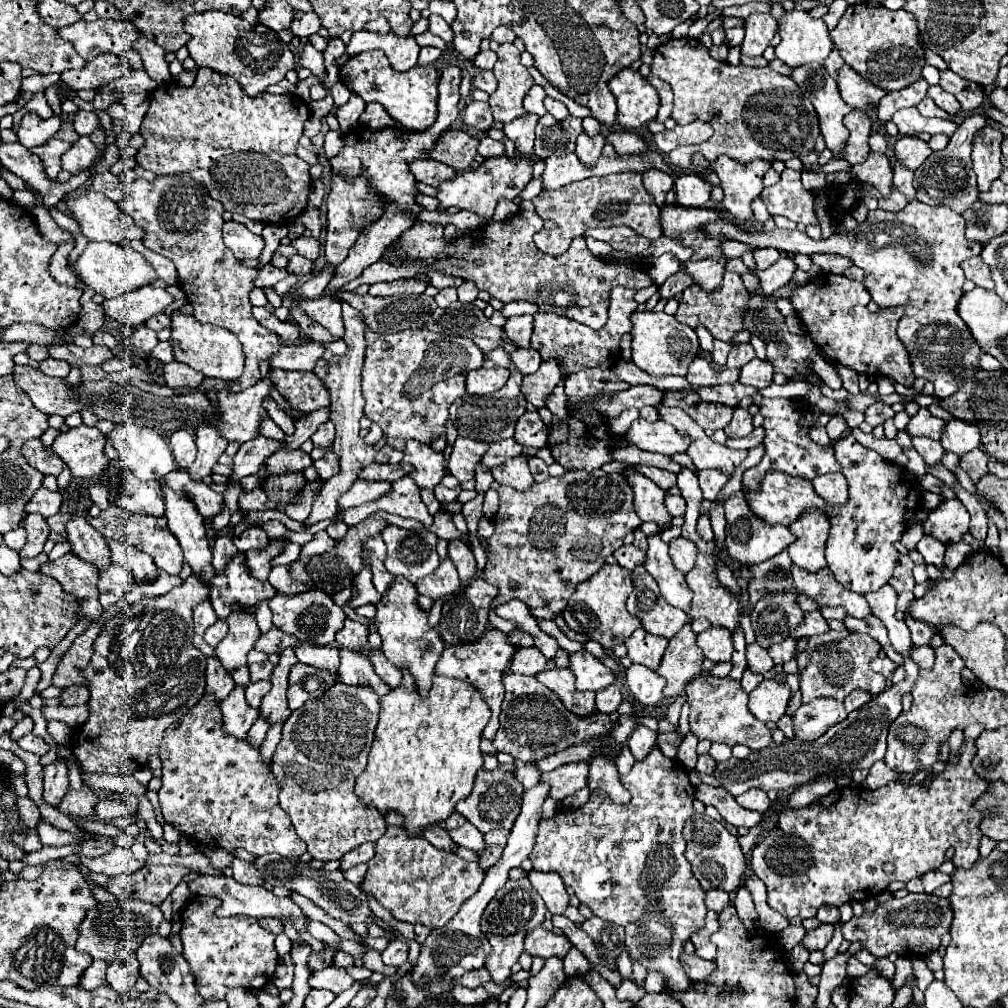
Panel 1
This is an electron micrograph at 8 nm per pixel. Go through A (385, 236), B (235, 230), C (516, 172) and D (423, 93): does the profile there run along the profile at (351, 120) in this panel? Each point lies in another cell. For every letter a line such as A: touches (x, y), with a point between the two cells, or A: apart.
A: touches (351, 128)
B: apart
C: apart
D: touches (360, 96)

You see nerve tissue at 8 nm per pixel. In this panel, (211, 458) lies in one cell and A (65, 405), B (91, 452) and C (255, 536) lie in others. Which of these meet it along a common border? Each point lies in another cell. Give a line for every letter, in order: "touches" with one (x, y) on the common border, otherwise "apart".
A: touches (215, 429)
B: apart
C: apart

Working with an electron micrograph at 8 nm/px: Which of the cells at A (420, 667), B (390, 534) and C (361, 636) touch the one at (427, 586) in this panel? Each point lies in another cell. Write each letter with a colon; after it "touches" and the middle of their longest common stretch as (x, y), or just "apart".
A: touches (416, 589)
B: touches (429, 574)
C: apart

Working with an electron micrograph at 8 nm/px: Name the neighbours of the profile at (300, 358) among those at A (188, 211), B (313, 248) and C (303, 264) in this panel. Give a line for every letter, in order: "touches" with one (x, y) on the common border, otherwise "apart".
A: touches (277, 352)
B: apart
C: apart

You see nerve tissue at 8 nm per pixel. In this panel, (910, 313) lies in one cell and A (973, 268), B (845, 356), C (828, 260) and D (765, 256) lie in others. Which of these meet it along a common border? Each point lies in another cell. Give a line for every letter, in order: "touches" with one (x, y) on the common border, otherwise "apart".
A: touches (966, 259)
B: touches (899, 338)
C: touches (835, 253)
D: touches (771, 247)

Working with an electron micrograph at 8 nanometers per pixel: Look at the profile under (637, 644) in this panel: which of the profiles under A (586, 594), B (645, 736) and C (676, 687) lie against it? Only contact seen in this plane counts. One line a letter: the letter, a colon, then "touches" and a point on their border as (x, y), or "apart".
A: touches (631, 634)
B: apart
C: touches (663, 656)

